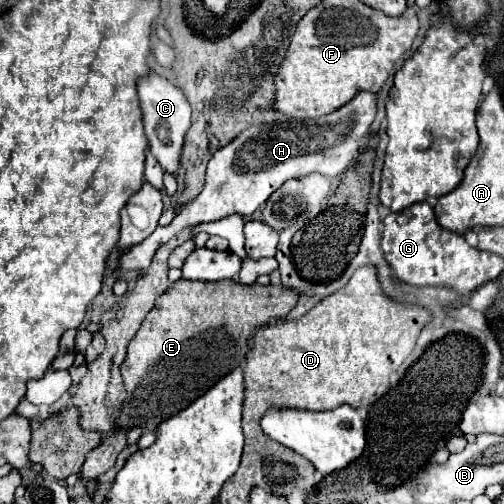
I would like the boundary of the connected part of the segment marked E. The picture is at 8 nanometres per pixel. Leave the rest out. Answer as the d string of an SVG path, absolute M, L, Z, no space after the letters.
M179 280L175 282L167 294L159 296L153 310L147 314L143 326L127 346L127 358L121 364L121 374L125 388L129 390L129 398L123 402L121 426L133 428L139 426L145 432L157 430L157 426L187 408L193 400L203 396L207 388L219 382L223 376L233 370L245 366L245 356L249 348L249 338L255 328L265 326L273 318L287 316L299 300L299 292L287 286L261 286L261 284L241 284L237 280L219 280L219 282L193 282Z

